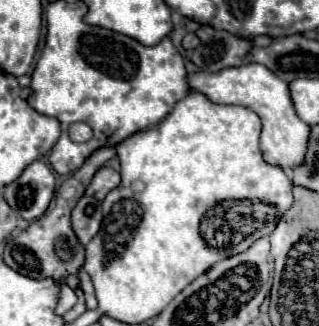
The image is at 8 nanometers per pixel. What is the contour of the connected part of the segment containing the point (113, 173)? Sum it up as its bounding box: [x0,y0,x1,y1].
[87,166,121,200]

